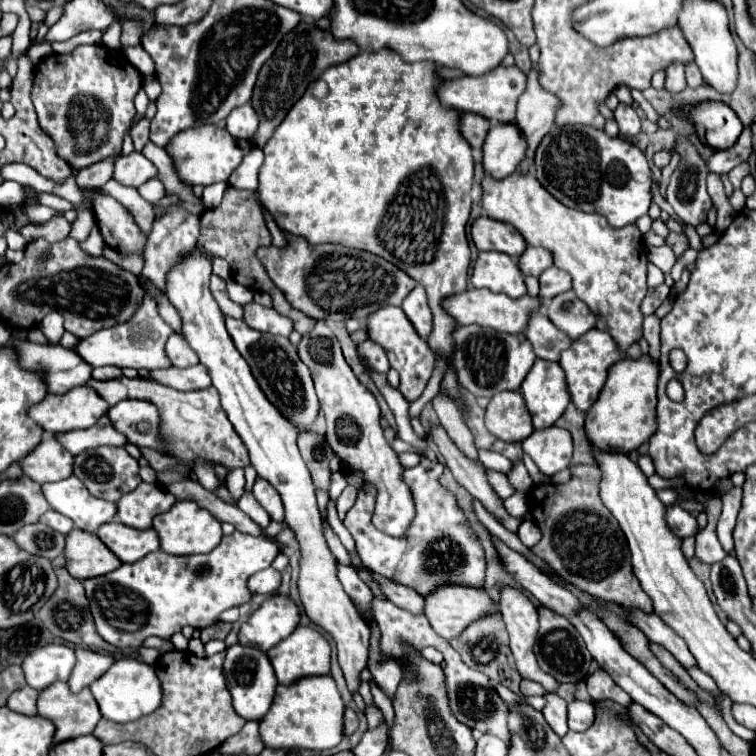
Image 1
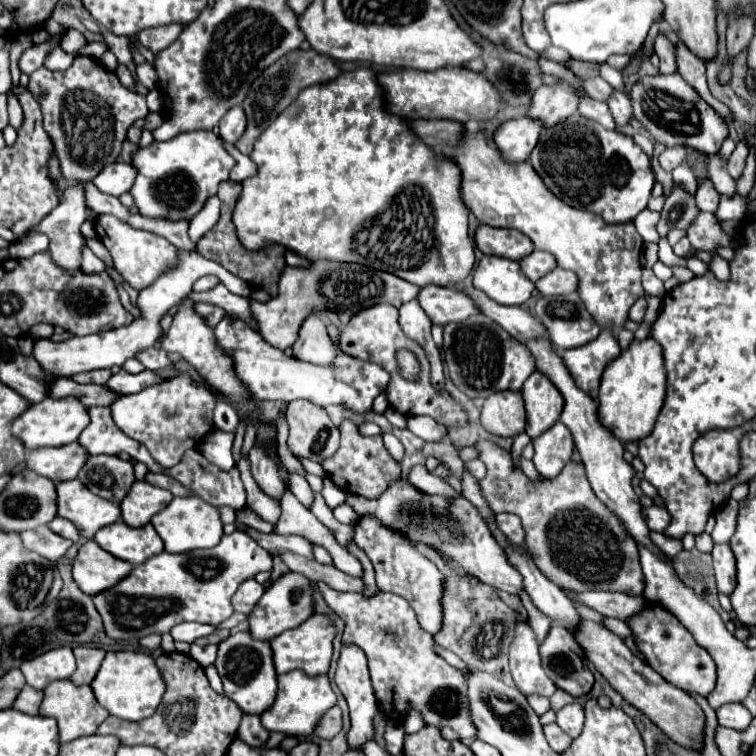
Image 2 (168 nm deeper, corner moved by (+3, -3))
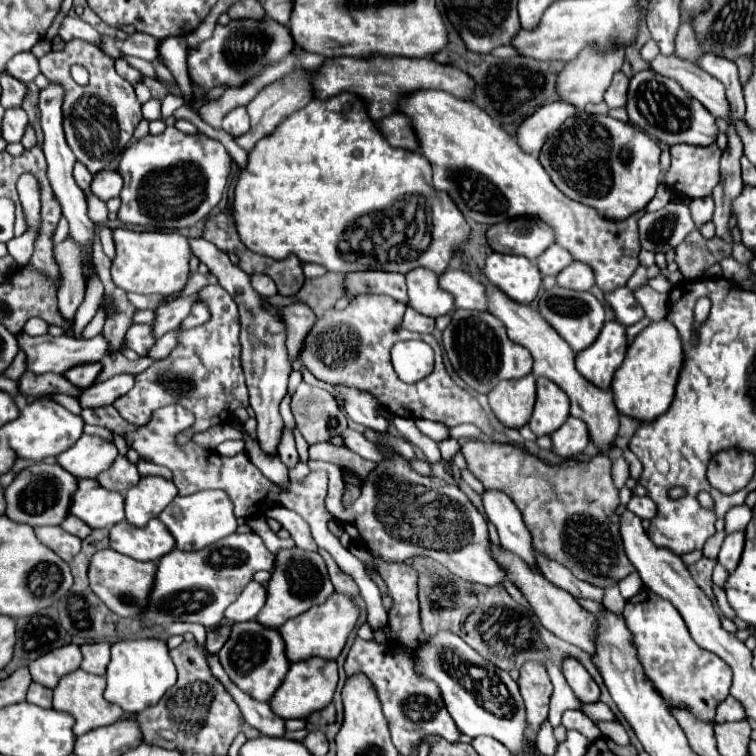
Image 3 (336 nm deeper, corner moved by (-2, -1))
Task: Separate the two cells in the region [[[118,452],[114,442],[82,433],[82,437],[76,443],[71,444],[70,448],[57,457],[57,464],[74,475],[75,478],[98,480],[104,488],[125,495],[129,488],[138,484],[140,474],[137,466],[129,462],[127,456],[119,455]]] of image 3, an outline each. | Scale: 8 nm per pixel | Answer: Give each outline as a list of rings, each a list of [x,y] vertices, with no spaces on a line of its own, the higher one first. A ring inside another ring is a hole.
[[[82,433],[76,443],[57,457],[57,464],[75,478],[96,479],[112,467],[119,456],[118,452],[114,442]]]
[[[119,455],[112,467],[98,475],[95,480],[98,480],[104,488],[115,490],[119,494],[125,495],[126,491],[138,484],[140,480],[137,466],[129,462],[126,457]]]

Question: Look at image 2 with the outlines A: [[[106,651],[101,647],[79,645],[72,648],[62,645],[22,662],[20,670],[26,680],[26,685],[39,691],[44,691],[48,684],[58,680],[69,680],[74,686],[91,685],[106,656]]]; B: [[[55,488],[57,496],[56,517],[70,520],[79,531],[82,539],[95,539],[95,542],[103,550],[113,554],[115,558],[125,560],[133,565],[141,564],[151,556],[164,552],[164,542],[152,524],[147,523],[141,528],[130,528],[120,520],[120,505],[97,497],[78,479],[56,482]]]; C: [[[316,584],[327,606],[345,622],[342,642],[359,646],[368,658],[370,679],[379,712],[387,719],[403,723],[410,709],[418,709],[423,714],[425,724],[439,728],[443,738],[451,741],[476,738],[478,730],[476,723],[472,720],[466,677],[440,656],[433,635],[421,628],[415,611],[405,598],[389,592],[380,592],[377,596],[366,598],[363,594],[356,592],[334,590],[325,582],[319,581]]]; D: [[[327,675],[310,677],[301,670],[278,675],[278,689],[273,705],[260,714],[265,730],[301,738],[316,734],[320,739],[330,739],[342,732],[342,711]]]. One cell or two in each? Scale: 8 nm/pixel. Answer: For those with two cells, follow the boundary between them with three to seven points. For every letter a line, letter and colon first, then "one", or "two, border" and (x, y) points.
A: two, border (73, 648), (75, 669), (68, 679)
B: two, border (119, 520), (117, 519), (101, 527), (94, 534), (94, 538)
C: one
D: two, border (336, 705), (319, 720), (315, 733)

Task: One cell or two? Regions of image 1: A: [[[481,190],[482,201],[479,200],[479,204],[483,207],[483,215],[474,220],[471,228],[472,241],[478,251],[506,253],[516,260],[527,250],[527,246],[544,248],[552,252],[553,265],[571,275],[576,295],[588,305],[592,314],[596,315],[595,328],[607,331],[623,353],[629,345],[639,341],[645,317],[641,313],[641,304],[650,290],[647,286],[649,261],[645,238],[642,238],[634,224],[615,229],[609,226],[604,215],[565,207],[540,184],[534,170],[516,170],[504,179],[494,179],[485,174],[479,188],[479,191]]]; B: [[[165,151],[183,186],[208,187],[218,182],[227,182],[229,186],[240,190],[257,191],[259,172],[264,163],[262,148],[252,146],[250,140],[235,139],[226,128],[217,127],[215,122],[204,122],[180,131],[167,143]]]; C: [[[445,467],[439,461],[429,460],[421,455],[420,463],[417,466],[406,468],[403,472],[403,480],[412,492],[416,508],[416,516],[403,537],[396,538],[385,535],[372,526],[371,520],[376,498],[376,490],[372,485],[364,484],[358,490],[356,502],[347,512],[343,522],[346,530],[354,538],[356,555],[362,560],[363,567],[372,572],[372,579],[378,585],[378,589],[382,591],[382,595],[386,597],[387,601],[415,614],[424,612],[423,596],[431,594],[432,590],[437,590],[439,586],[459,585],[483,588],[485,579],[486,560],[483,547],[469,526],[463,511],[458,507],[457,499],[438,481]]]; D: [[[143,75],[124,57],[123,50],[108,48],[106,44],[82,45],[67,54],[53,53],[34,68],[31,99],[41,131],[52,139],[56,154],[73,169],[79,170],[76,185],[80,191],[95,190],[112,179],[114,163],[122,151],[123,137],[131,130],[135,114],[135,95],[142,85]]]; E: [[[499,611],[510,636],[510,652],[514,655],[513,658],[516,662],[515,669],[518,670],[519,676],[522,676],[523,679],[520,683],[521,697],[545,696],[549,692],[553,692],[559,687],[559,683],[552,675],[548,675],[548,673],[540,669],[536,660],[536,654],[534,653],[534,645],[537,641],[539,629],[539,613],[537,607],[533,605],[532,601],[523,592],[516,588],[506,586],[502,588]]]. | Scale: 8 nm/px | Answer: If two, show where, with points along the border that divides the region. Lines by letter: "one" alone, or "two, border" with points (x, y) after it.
A: two, border (483, 215), (511, 224), (520, 233), (527, 245)
B: two, border (253, 146), (233, 169), (227, 182)
C: two, border (372, 572), (383, 574), (388, 578), (409, 586), (422, 596)
D: two, border (116, 156), (113, 155), (101, 159), (79, 170)
E: two, border (523, 680), (525, 678), (539, 682), (549, 691)

